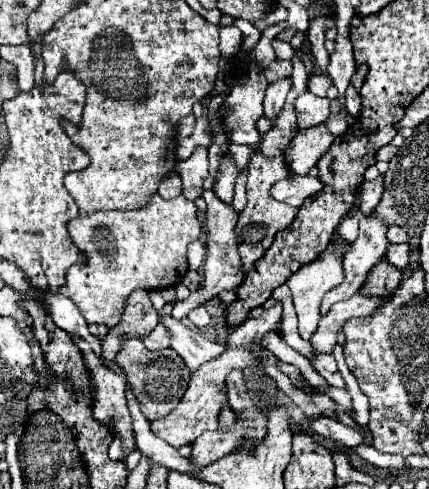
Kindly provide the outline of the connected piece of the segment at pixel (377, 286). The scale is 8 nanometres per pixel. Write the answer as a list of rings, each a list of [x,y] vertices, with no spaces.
[[[381,260],[369,272],[365,284],[361,286],[361,294],[363,296],[385,296],[385,294],[393,292],[401,280],[403,280],[403,272],[399,268],[395,268],[393,264],[389,264],[387,260]]]

